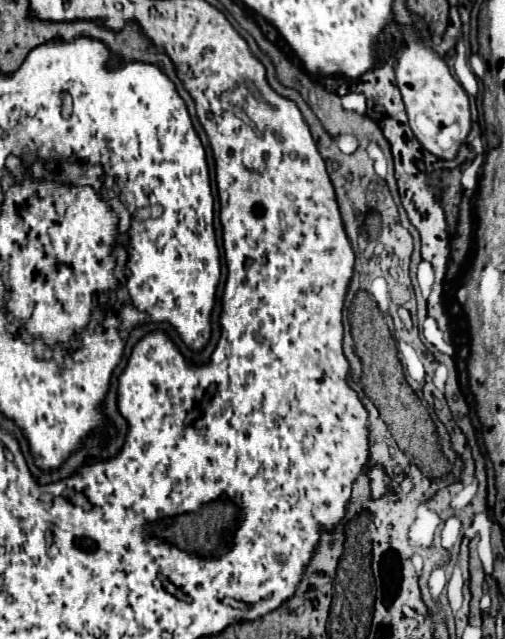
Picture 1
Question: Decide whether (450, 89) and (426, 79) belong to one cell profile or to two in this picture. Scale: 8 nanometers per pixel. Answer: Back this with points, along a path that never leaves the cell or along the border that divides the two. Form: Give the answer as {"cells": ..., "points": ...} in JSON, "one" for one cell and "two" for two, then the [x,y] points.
{"cells":"one","points":[[438,89]]}

